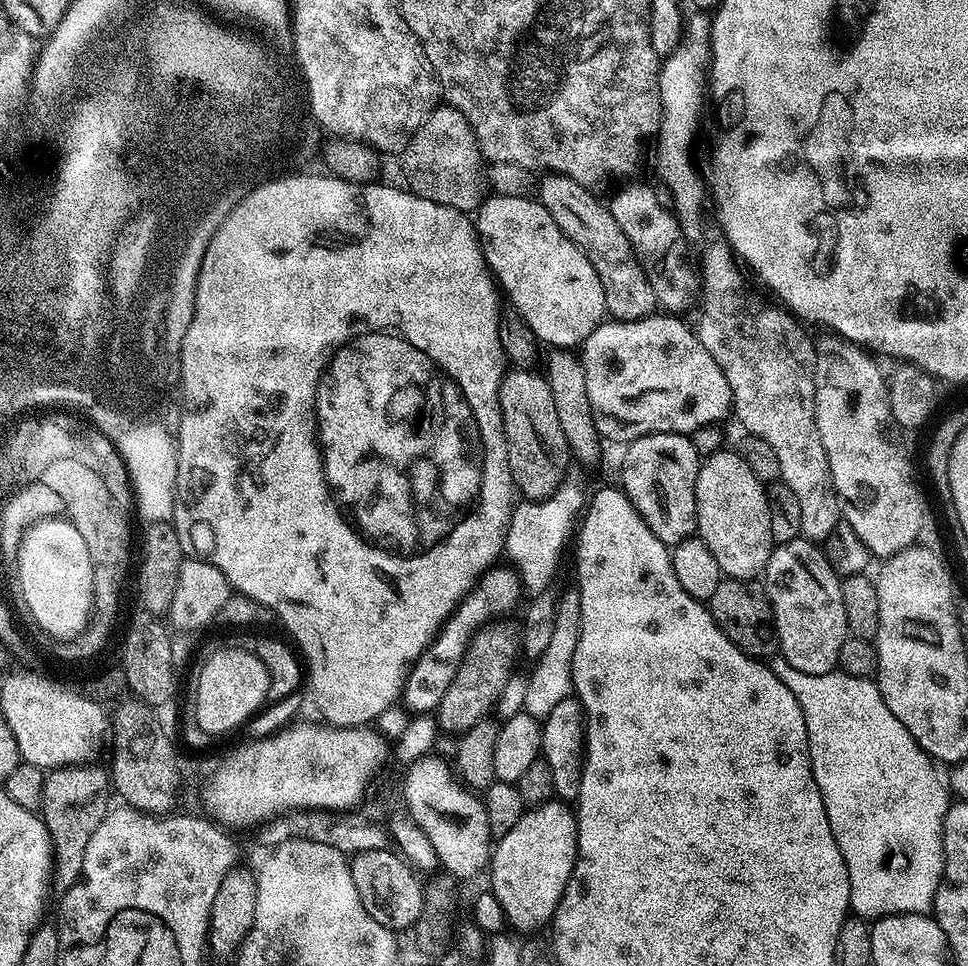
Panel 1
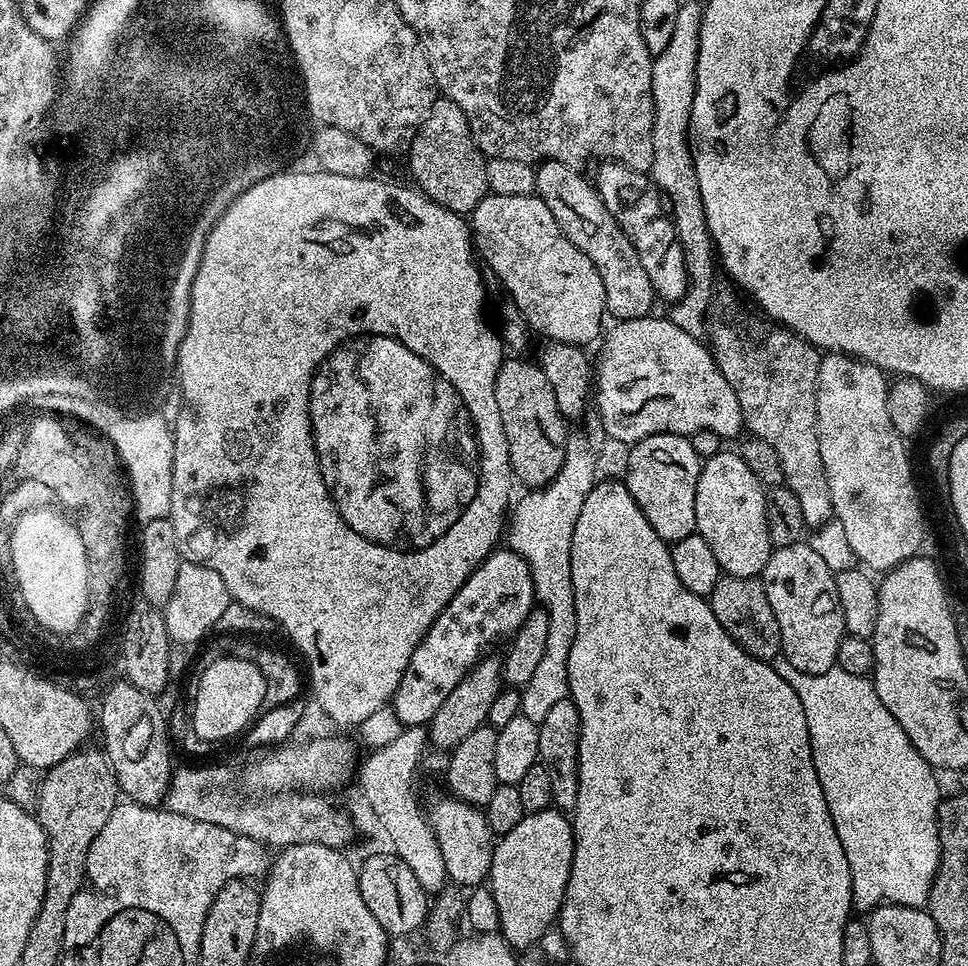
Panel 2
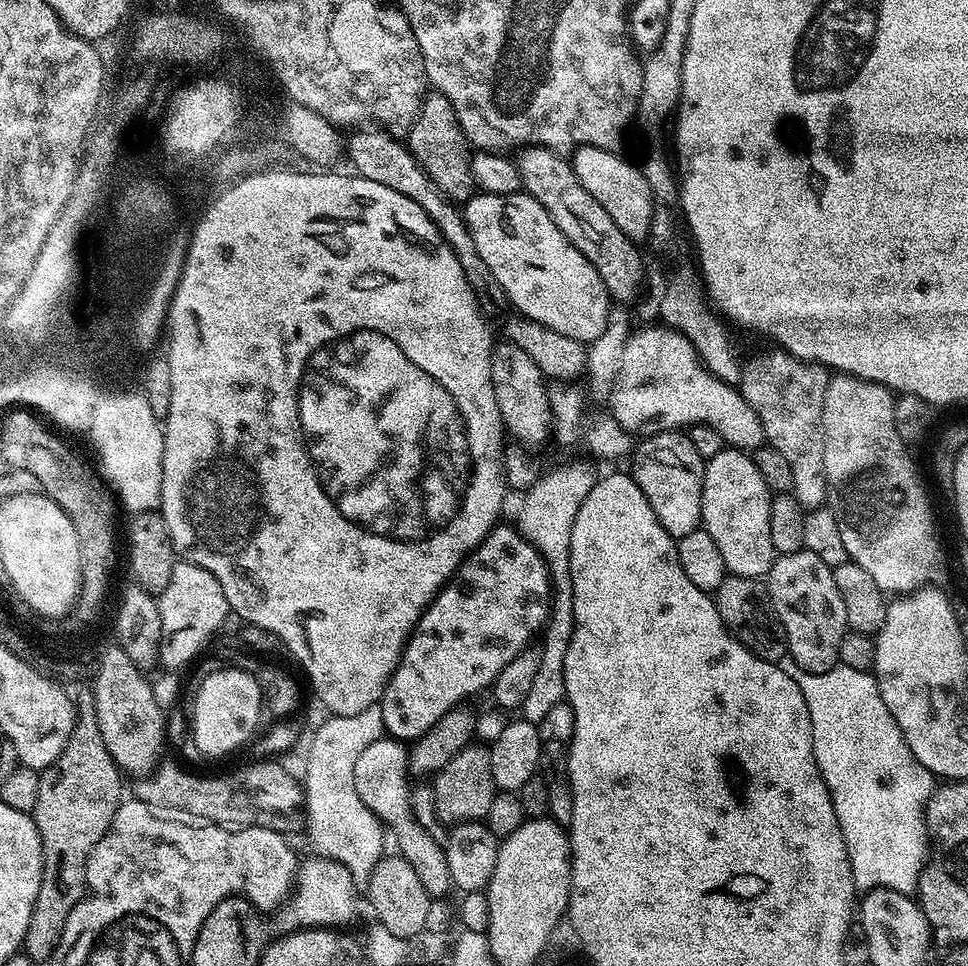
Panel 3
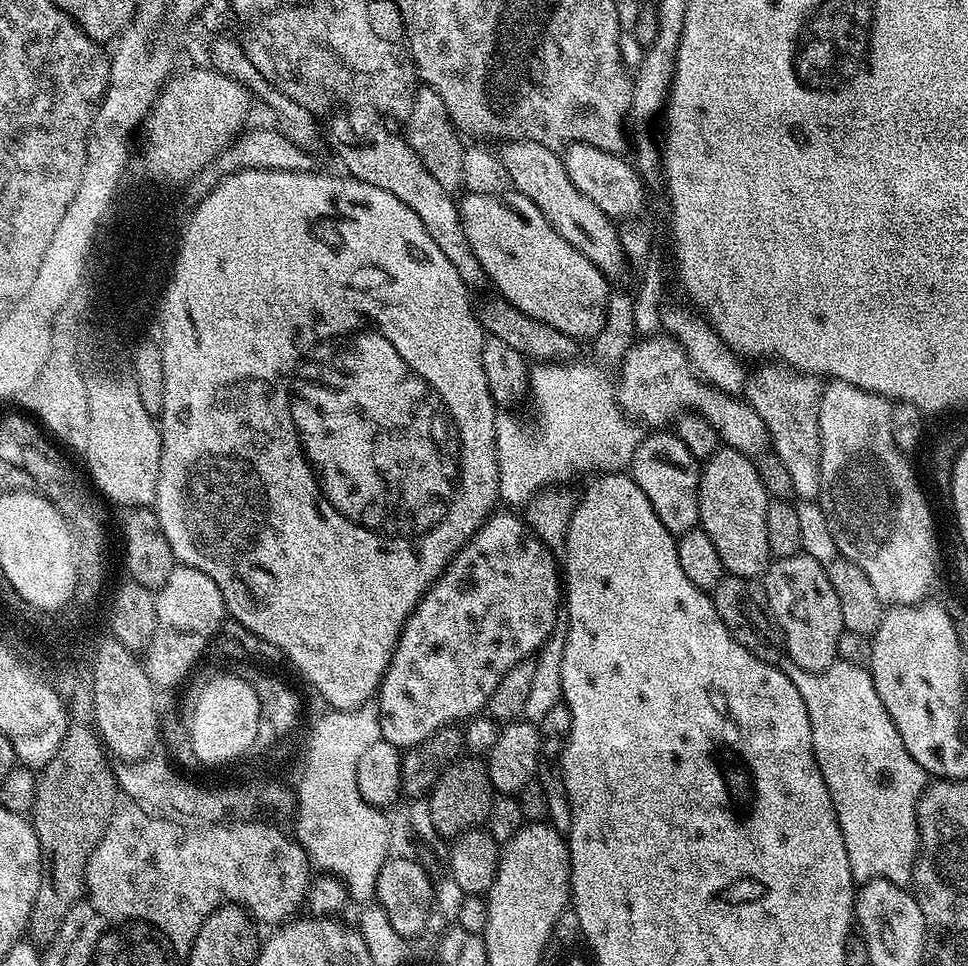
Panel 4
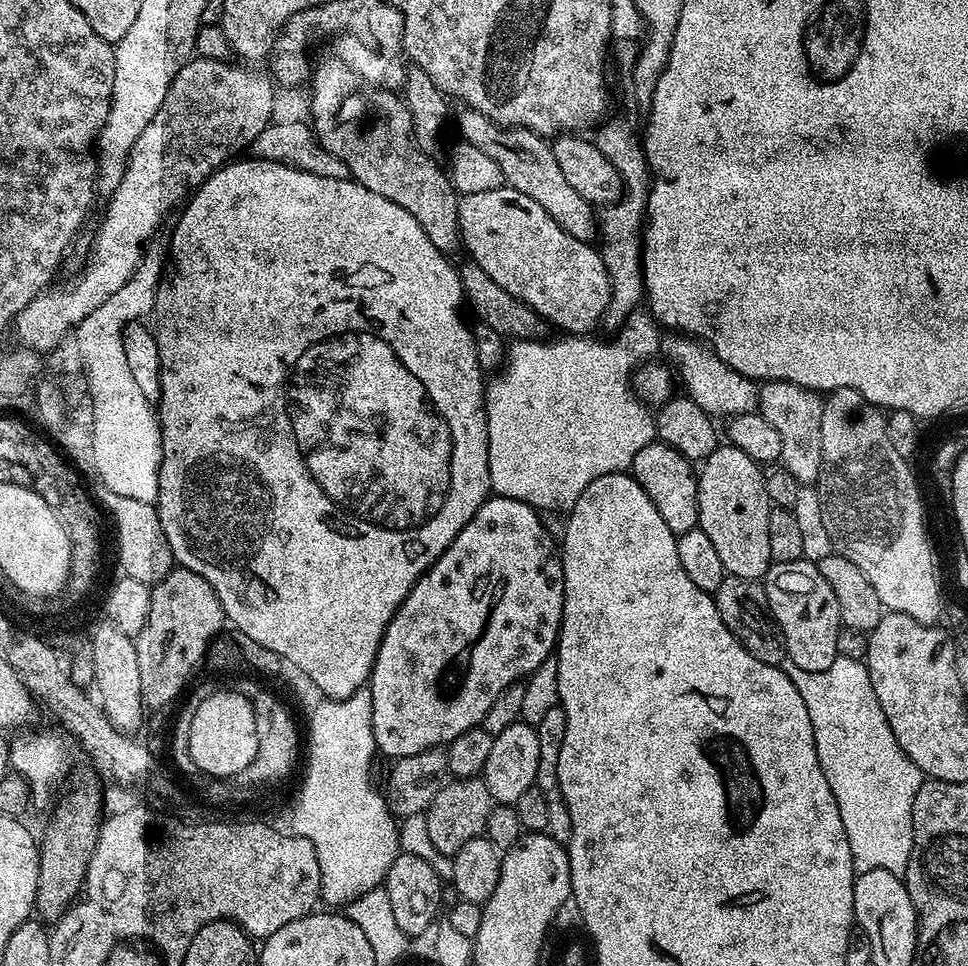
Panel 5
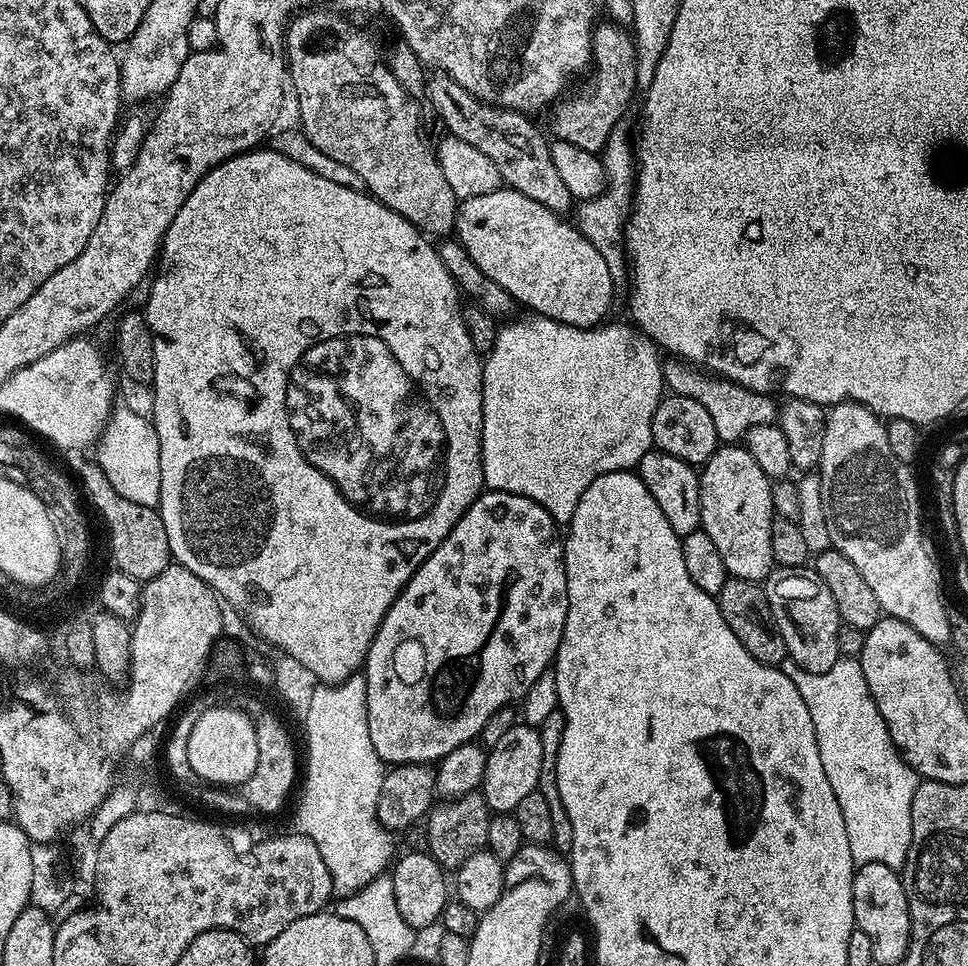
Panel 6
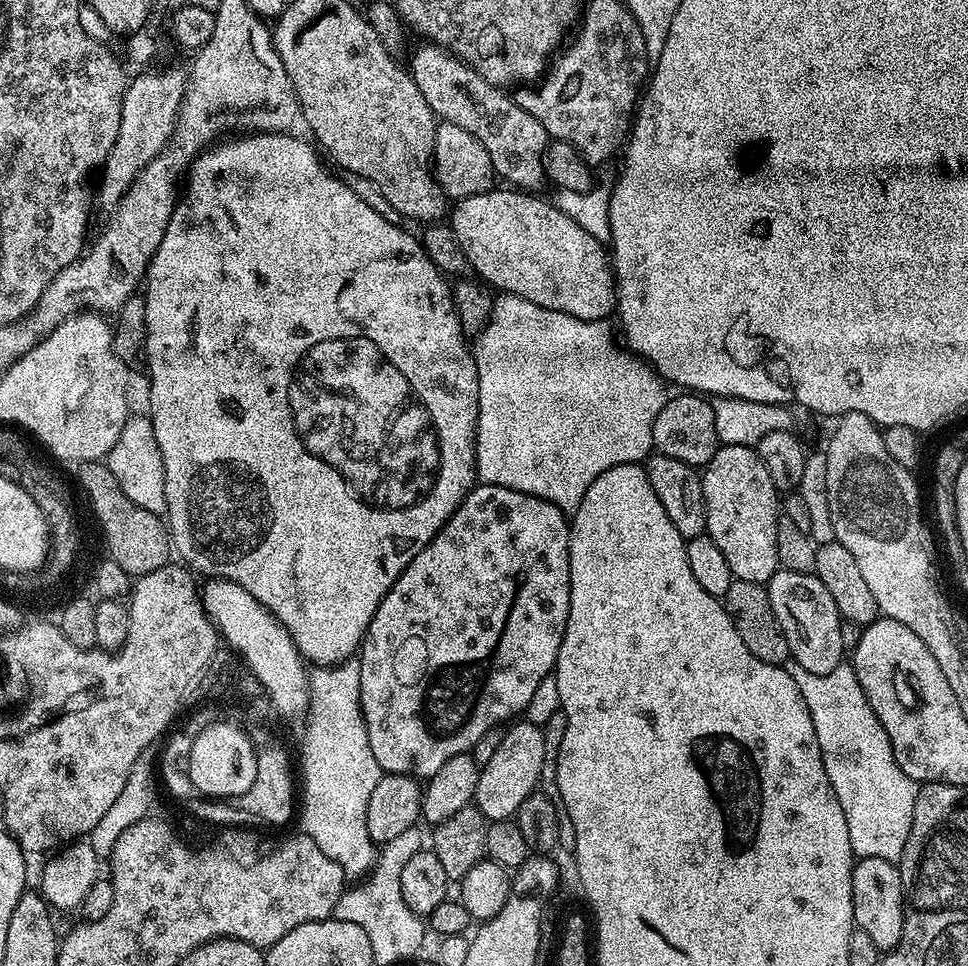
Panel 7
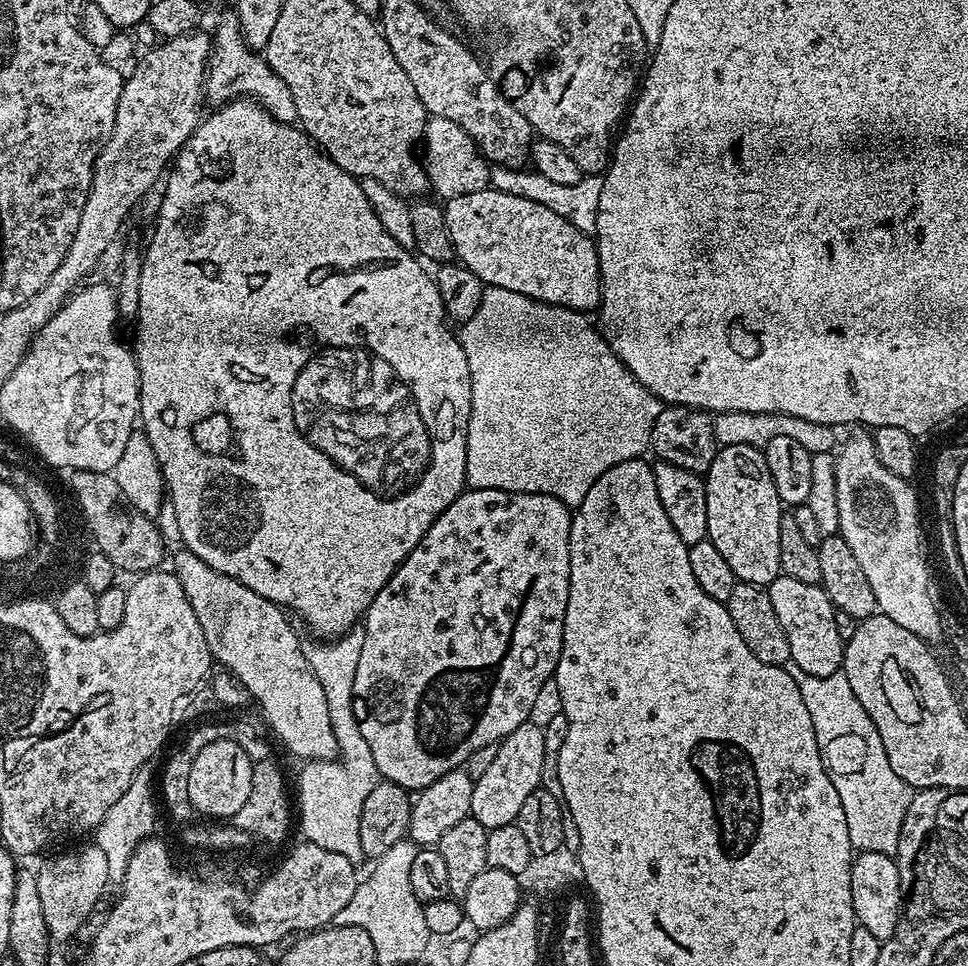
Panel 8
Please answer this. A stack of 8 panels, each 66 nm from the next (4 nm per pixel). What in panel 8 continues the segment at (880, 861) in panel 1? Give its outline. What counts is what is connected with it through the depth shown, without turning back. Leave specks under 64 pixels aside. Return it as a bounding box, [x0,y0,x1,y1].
[787,663,913,857]

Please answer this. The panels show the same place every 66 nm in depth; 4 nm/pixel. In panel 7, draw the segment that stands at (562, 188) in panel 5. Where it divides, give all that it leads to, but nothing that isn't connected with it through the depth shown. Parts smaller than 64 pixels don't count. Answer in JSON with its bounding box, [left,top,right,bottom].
[410,42,550,190]

